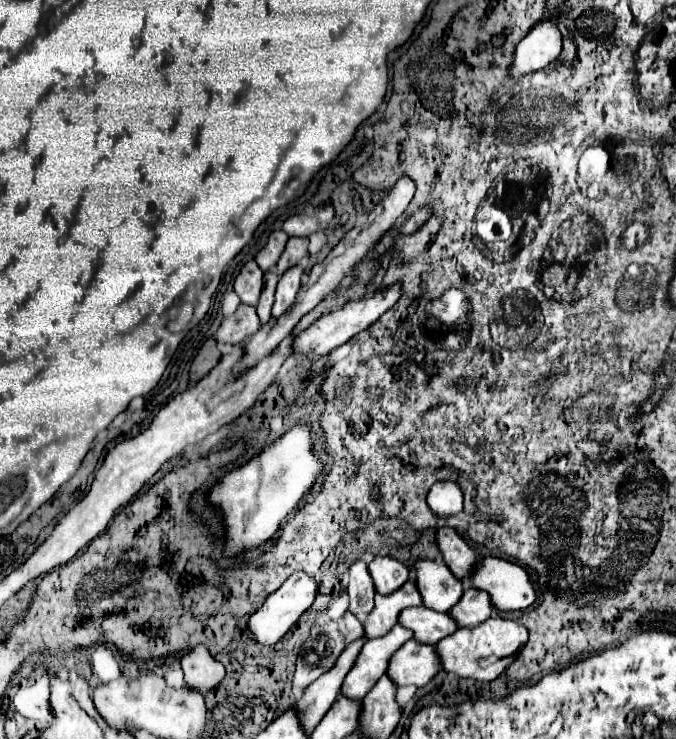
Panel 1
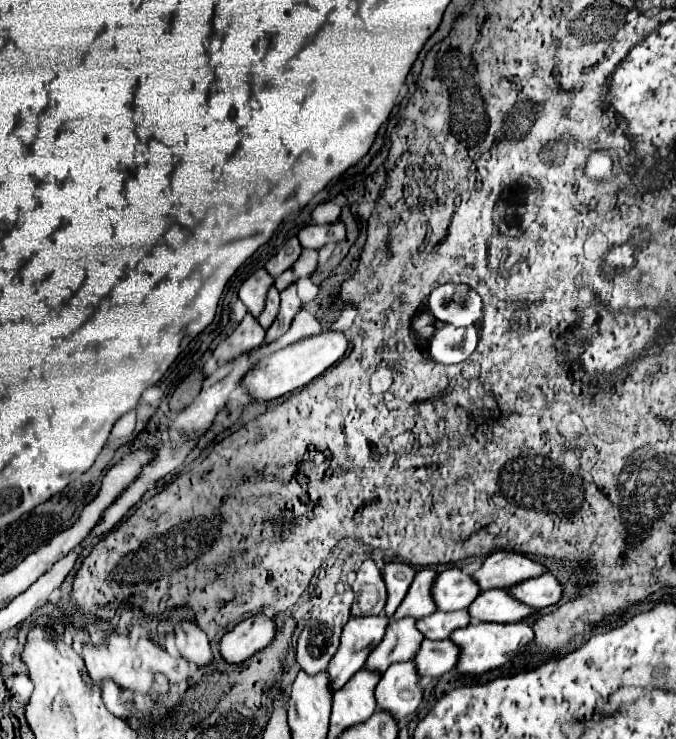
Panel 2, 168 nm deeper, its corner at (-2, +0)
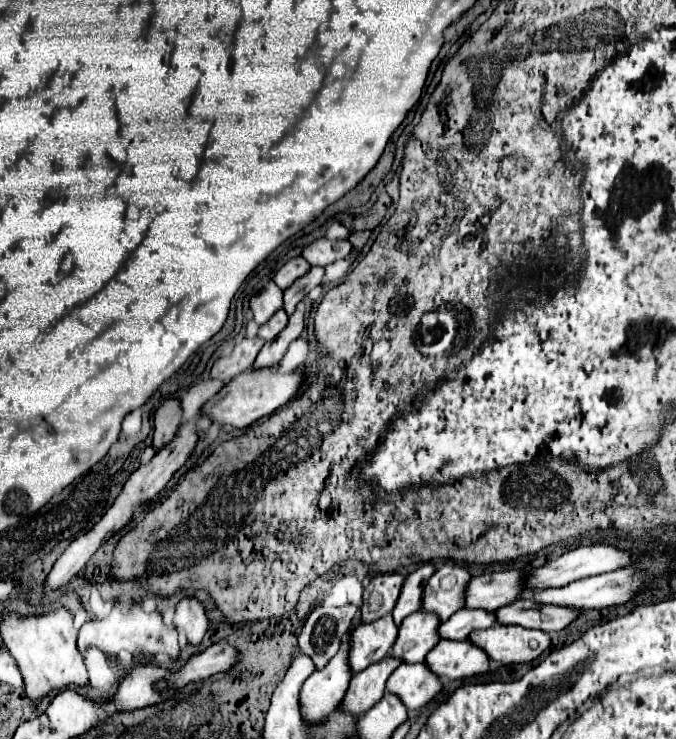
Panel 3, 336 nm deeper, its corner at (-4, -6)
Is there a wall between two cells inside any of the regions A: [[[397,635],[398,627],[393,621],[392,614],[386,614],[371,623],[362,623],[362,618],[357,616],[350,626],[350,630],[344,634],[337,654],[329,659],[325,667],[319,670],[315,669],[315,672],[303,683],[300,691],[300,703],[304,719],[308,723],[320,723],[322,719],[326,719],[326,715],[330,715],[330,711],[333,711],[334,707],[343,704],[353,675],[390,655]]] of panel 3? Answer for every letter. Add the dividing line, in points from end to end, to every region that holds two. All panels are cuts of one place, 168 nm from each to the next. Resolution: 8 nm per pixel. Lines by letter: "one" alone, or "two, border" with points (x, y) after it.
A: two, border (362, 623), (349, 634), (348, 663), (353, 674)

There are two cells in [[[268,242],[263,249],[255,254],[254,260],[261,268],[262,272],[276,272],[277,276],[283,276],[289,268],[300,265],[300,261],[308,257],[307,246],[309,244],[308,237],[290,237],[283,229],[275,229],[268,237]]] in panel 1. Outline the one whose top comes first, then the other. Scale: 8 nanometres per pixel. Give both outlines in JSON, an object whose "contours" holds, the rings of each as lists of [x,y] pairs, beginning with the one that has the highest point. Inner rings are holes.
{"contours":[[[[275,229],[268,237],[268,242],[263,249],[255,254],[254,260],[261,268],[262,272],[267,273],[276,268],[277,261],[285,251],[287,241],[290,236],[283,229]]],[[[290,237],[287,241],[285,251],[277,261],[276,268],[273,270],[277,276],[283,276],[289,268],[300,265],[300,261],[308,257],[307,246],[308,237]]]]}

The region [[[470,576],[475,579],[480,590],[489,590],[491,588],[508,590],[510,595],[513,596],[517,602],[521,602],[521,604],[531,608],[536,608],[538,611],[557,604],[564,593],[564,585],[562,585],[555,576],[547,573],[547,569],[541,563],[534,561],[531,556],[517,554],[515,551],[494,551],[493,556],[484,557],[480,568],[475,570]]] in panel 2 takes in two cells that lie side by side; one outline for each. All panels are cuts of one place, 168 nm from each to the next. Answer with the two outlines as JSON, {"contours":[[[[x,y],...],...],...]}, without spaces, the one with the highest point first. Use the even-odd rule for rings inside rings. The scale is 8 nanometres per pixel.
{"contours":[[[[494,551],[493,556],[484,557],[480,568],[472,576],[480,590],[511,586],[531,577],[546,573],[547,569],[533,557],[515,551]]],[[[546,572],[527,578],[508,588],[508,591],[517,602],[541,611],[559,602],[563,597],[564,585],[555,576]]]]}

